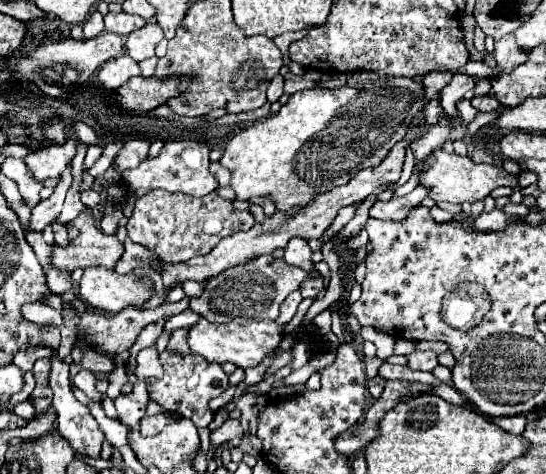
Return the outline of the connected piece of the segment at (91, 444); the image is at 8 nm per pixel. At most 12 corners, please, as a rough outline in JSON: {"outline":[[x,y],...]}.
{"outline":[[51,354],[57,430],[73,450],[99,456],[103,432],[69,384],[69,364]]}

